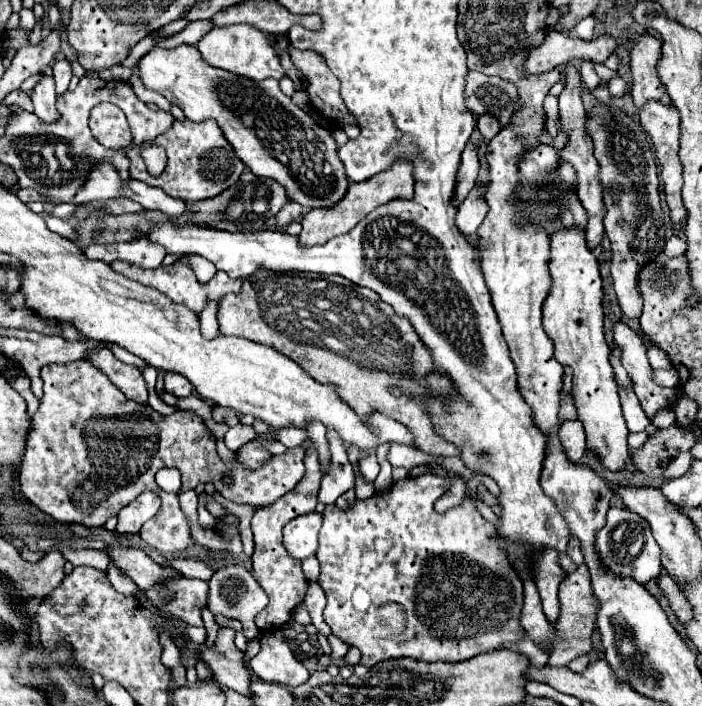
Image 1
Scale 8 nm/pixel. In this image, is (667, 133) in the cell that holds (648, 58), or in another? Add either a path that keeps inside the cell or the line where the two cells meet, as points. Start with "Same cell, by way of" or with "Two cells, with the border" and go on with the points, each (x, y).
Two cells, with the border (639, 109), (641, 109), (648, 101), (651, 100), (659, 101), (661, 102), (661, 104), (671, 104)

